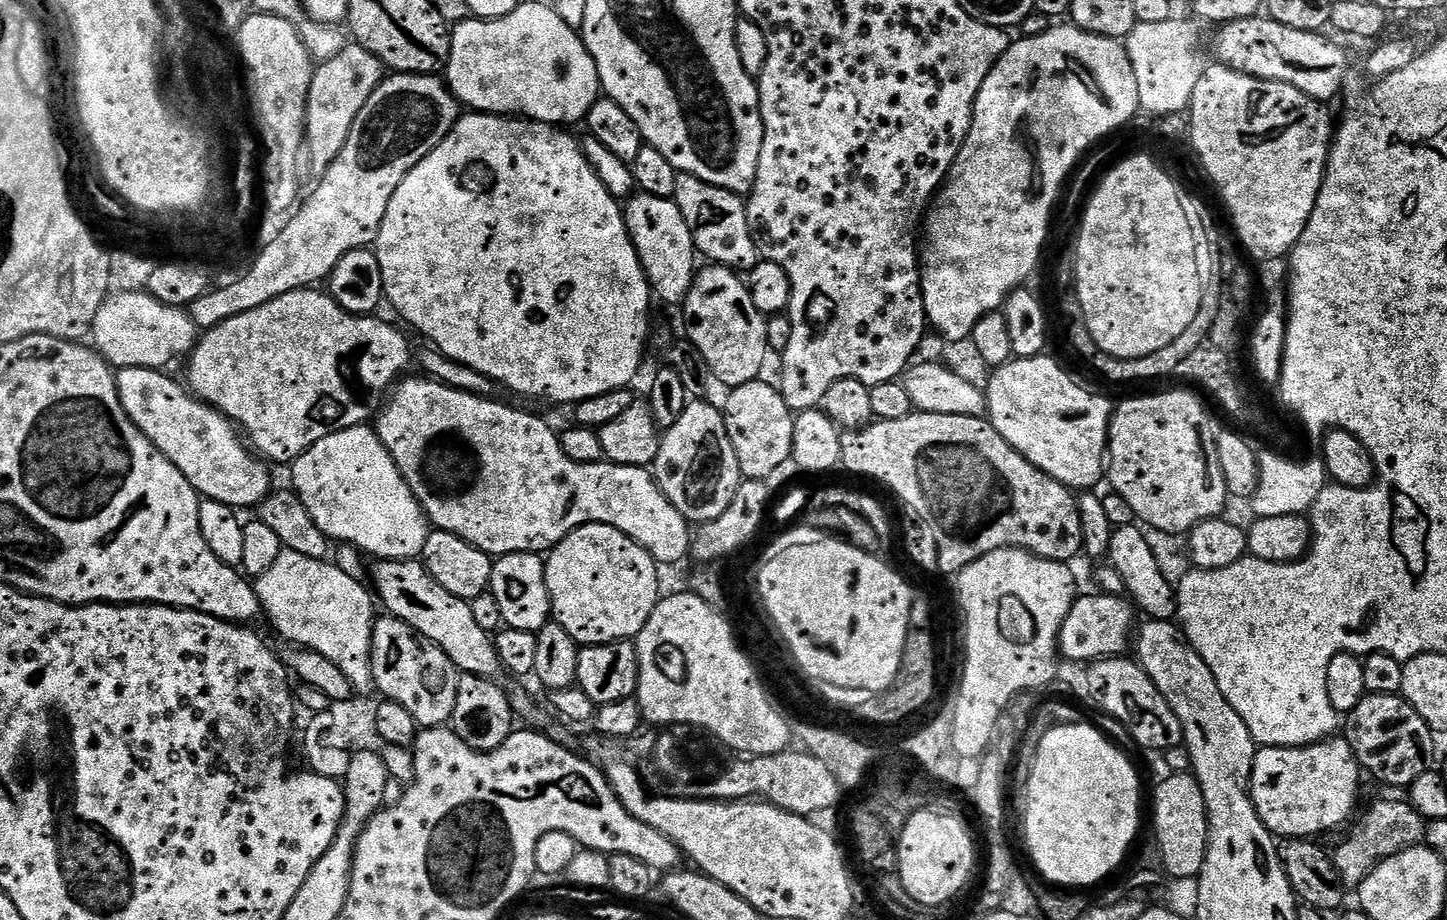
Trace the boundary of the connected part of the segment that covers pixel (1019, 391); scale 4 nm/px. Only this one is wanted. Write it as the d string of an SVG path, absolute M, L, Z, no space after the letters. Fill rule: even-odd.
M1048 354L1013 358L991 373L986 384L986 416L994 430L1038 470L1073 490L1092 490L1106 476L1108 427L1113 401L1083 388Z

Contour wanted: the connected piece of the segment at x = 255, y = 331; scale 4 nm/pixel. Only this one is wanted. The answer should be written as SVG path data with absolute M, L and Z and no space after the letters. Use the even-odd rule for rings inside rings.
M312 286L297 288L282 294L278 298L274 298L270 302L266 302L262 306L258 306L254 310L246 310L246 314L238 314L218 326L207 329L197 339L195 348L192 349L186 360L186 377L188 376L189 384L187 384L187 387L190 389L191 395L195 396L197 400L203 400L211 408L223 412L233 424L243 429L246 433L247 443L265 461L271 462L273 465L275 465L274 463L284 464L284 466L291 465L292 461L298 459L307 448L314 446L314 442L318 442L330 434L341 432L347 428L358 428L367 425L373 419L374 409L377 407L378 402L385 399L389 389L409 371L409 369L407 370L408 363L411 365L414 360L414 352L413 349L408 349L407 338L394 325L387 324L384 320L379 320L379 315L376 314L371 316L351 316L349 312L342 310L338 306L338 302L333 300L327 291L316 291L320 290Z

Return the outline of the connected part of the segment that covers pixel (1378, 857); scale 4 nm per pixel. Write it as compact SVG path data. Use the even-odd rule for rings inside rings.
M1407 799L1380 800L1360 821L1358 820L1351 825L1352 833L1349 831L1345 835L1342 846L1334 852L1340 880L1348 890L1359 889L1362 881L1386 858L1407 848L1424 844L1426 821L1417 808L1413 808L1408 803Z

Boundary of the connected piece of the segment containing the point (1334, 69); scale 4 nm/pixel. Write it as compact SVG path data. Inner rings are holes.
M1263 15L1249 20L1235 20L1219 25L1216 56L1219 63L1254 78L1286 82L1302 94L1321 102L1329 102L1340 92L1348 76L1348 52L1340 44L1327 40L1327 35L1306 30L1290 30Z

